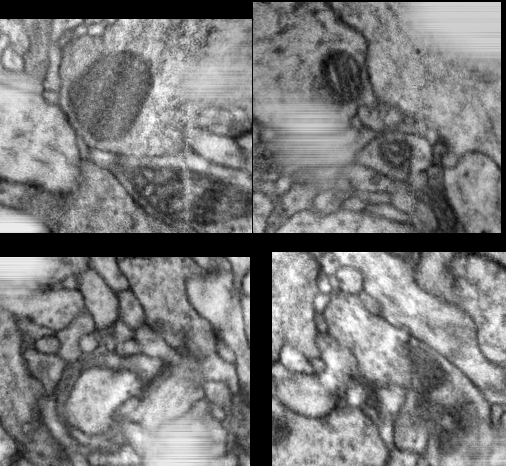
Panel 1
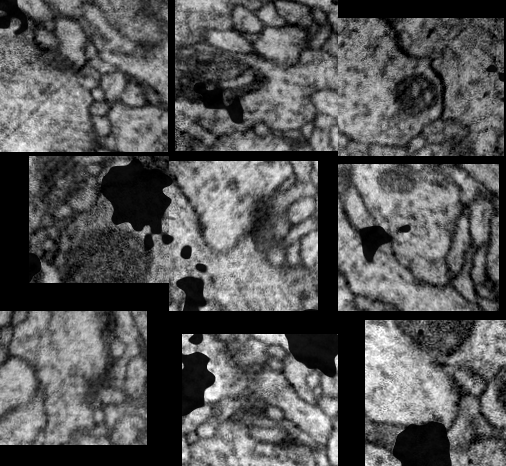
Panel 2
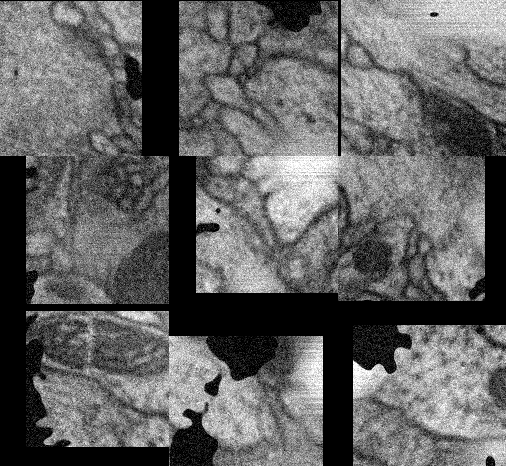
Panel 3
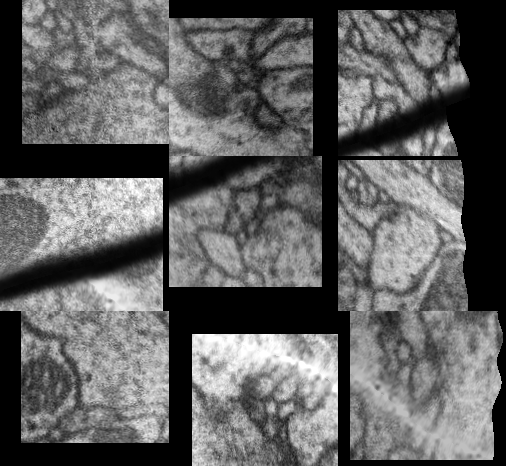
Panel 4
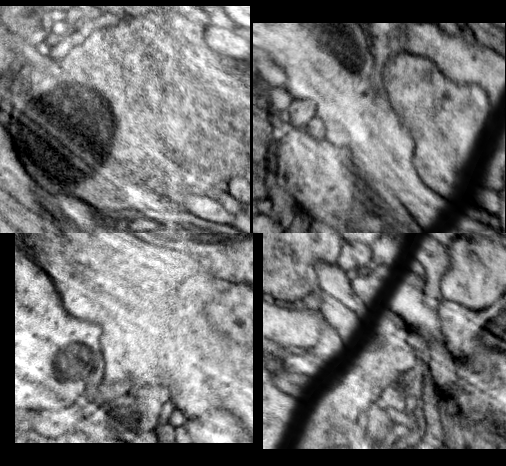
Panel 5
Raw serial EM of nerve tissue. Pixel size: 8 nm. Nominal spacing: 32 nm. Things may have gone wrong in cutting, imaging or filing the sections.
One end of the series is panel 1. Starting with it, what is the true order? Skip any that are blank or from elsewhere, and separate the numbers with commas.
1, 5, 3, 4, 2

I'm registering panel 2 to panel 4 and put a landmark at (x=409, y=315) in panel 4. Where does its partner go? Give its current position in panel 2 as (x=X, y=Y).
(x=124, y=316)

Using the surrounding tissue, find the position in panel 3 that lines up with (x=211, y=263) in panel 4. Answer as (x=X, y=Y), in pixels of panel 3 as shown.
(x=212, y=98)

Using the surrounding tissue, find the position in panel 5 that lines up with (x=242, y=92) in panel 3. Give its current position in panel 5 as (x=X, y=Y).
(x=349, y=288)

